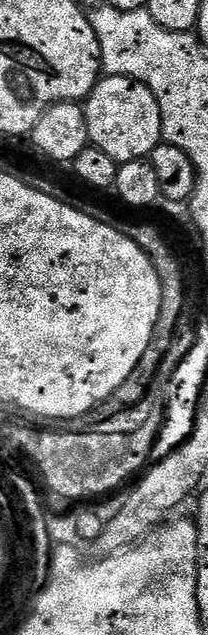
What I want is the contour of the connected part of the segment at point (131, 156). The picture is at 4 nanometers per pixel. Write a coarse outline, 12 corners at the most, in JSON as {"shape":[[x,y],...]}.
{"shape":[[102,77],[83,103],[87,132],[118,164],[162,142],[153,93]]}

